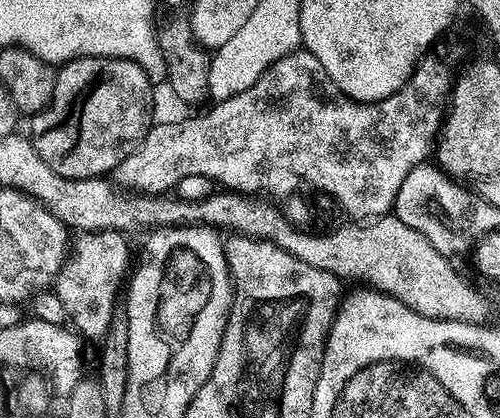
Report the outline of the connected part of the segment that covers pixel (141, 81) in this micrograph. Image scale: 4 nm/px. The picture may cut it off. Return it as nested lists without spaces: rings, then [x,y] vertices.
[[[74,58],[72,62],[62,63],[61,70],[62,73],[64,70],[67,74],[99,74],[99,79],[92,86],[82,86],[75,78],[56,77],[50,106],[39,111],[30,119],[31,131],[29,131],[29,137],[33,148],[37,152],[37,156],[41,156],[41,160],[45,160],[45,164],[49,164],[49,168],[53,168],[53,172],[57,172],[66,178],[101,178],[110,175],[130,154],[139,149],[139,145],[143,143],[148,130],[153,125],[153,119],[151,119],[151,89],[153,89],[153,83],[147,77],[147,73],[137,63],[129,61],[128,58]]]

